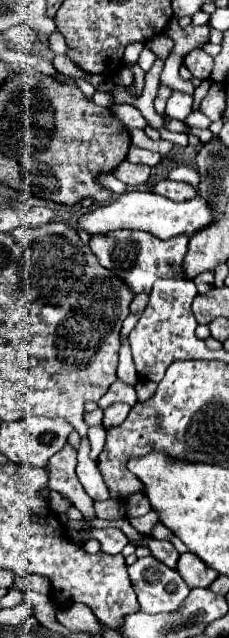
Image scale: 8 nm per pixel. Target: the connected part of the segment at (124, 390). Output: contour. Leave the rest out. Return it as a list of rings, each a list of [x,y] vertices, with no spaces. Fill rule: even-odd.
[[[116,380],[116,382],[108,388],[108,392],[98,400],[98,406],[106,408],[106,406],[110,406],[110,404],[114,404],[114,402],[126,402],[126,404],[134,406],[134,404],[138,402],[138,400],[136,400],[136,390],[134,390],[134,386],[124,384],[122,380]]]

